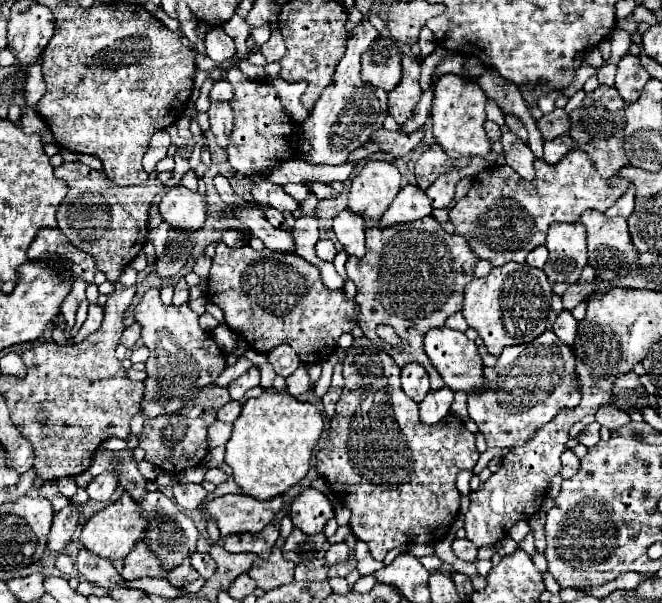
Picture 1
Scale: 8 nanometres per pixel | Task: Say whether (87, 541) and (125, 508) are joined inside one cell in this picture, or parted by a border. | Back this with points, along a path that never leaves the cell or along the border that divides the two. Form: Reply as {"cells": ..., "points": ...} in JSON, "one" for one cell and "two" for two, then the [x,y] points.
{"cells":"one","points":[[112,533]]}

